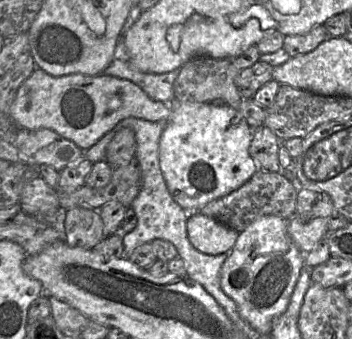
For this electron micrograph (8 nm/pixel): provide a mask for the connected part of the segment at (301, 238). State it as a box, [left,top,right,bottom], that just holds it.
[287,215,328,255]

